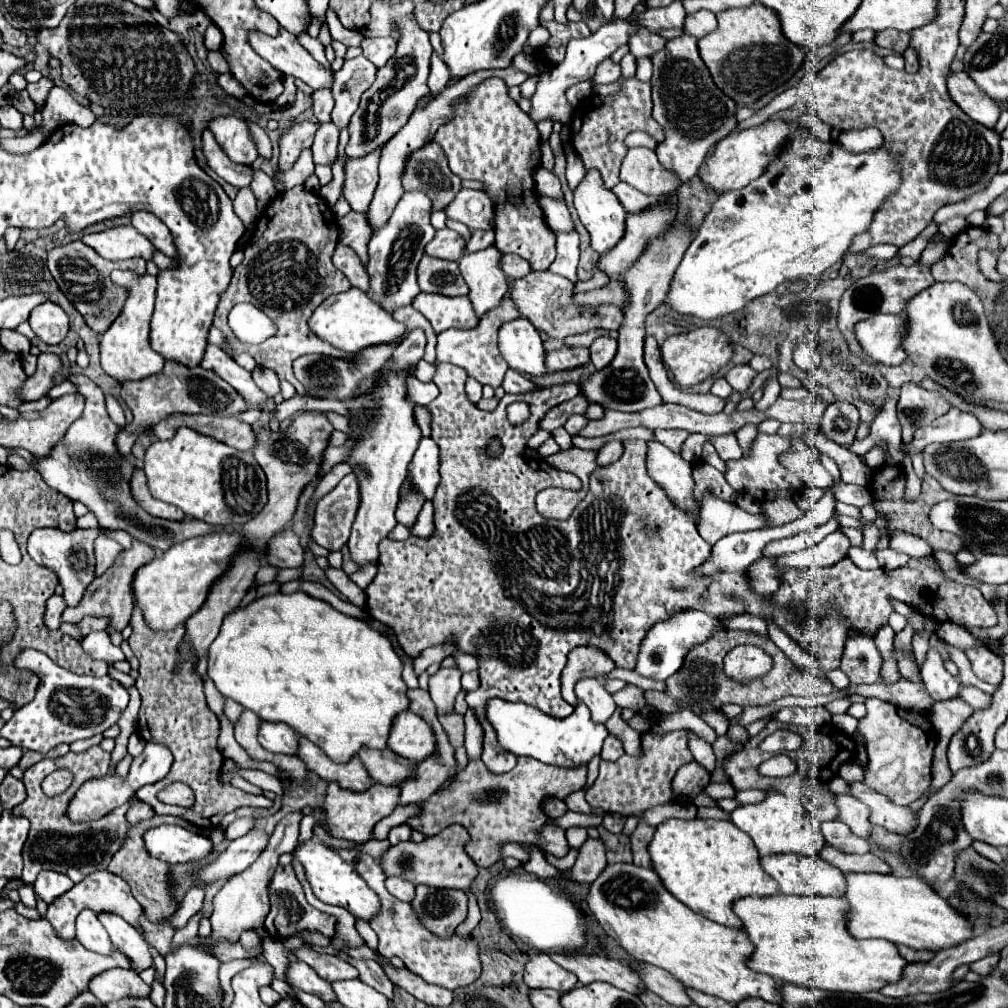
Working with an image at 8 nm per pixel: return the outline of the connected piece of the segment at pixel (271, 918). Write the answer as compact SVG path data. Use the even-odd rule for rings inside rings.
M277 865L275 877L271 877L269 885L269 899L271 899L271 911L263 923L263 929L273 937L273 939L285 939L297 931L321 931L325 937L333 937L335 933L335 917L317 911L305 901L303 887L293 871L293 865Z

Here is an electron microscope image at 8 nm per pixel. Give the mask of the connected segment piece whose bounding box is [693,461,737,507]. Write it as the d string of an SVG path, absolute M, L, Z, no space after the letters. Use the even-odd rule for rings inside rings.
M695 461L693 463L693 479L695 479L695 501L699 507L699 495L703 491L713 491L717 497L725 499L725 501L735 501L735 491L727 485L725 477L721 471L717 471L715 467L703 463L703 461Z

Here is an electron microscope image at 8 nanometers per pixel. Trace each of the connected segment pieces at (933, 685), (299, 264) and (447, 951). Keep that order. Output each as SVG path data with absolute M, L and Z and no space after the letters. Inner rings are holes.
M929 649L925 655L925 661L921 665L921 679L927 691L931 693L933 701L947 701L947 699L957 697L959 679L947 673L943 657L935 649Z
M297 185L281 195L277 195L263 211L253 231L251 241L245 247L245 259L239 267L233 269L233 279L229 289L221 295L219 307L215 311L213 325L223 331L227 345L233 351L233 357L241 353L251 353L261 367L273 369L279 379L287 379L295 385L297 393L305 395L305 389L293 377L291 365L297 357L305 353L323 353L331 357L347 357L351 353L339 351L333 345L321 341L307 327L307 317L323 303L325 297L351 289L347 277L331 263L335 247L339 243L339 229L327 207L325 199L317 193L307 191L303 185ZM241 301L251 301L259 307L277 327L277 333L263 341L261 345L241 345L233 337L227 325L227 313L233 305Z
M343 849L343 851L339 851L339 855L349 865L353 865L355 871L365 879L365 883L379 895L381 909L379 909L379 917L375 917L375 921L371 921L371 927L379 937L377 951L383 957L397 955L405 961L407 969L421 975L425 981L443 985L451 991L457 989L457 987L469 985L479 977L481 963L479 963L479 957L477 957L477 943L471 937L465 937L465 939L457 937L457 935L453 935L449 939L435 937L431 931L427 931L419 923L419 919L413 913L409 903L397 901L395 897L391 897L391 893L385 889L385 873L379 869L379 863L373 857L363 857L355 849Z

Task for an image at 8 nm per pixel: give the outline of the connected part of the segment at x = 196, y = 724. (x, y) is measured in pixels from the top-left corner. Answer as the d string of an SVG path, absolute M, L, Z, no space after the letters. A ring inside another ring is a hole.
M135 607L131 615L131 627L133 633L129 637L129 645L139 659L139 677L137 677L137 690L141 693L141 709L138 713L138 731L145 741L153 741L167 745L173 753L173 767L169 775L157 783L145 785L139 789L139 799L149 803L155 813L167 813L167 815L181 815L189 823L209 829L217 827L223 819L223 815L243 807L243 805L253 805L253 807L271 807L273 801L267 799L265 795L251 795L241 789L235 789L233 785L221 785L219 775L221 775L221 763L223 755L217 749L217 735L219 735L219 719L217 715L209 709L203 693L203 681L195 675L195 663L185 663L177 673L173 673L175 665L175 653L177 645L183 639L183 625L179 625L175 631L151 631L141 615L141 609ZM181 781L187 783L193 793L195 793L195 803L187 807L179 805L165 805L163 801L157 799L157 793L165 789L167 785Z

